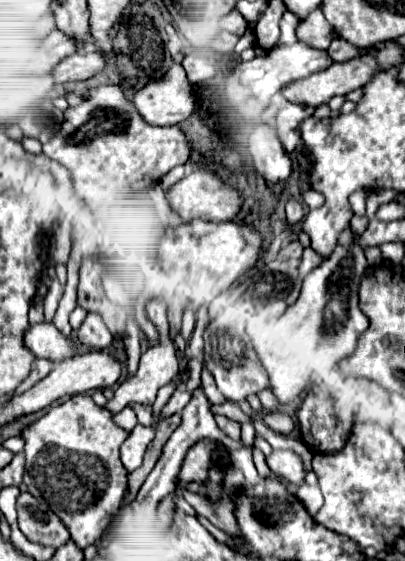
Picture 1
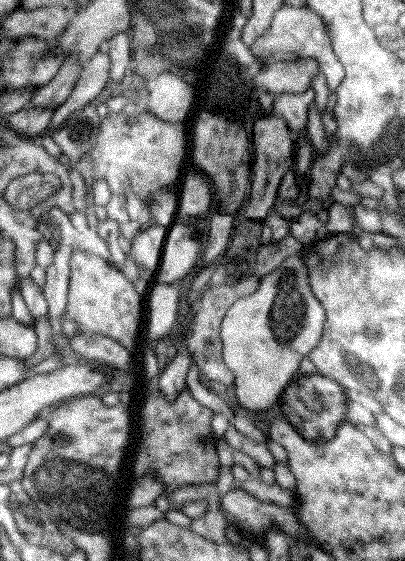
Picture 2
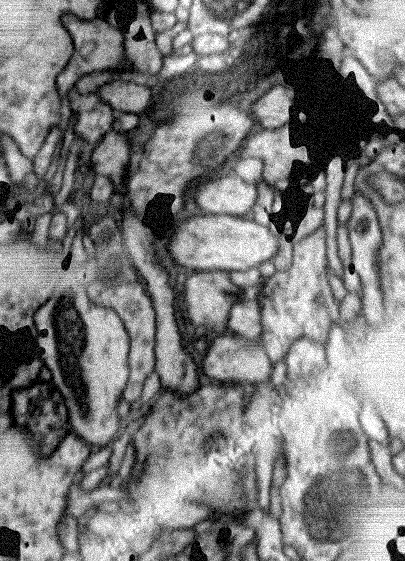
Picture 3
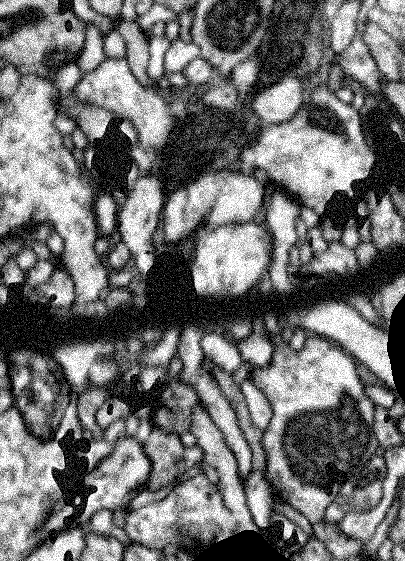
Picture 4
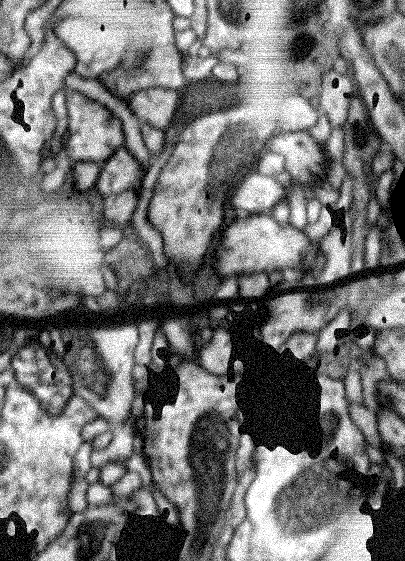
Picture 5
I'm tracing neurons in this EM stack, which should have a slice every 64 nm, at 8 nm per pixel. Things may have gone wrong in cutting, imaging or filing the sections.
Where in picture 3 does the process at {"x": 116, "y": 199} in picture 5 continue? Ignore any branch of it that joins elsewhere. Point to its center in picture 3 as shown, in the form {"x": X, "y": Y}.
{"x": 102, "y": 190}

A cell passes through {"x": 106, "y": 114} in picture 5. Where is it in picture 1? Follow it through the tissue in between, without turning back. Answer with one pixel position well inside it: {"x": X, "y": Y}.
{"x": 287, "y": 119}

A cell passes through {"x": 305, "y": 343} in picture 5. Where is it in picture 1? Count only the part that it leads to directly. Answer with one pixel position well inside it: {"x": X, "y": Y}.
{"x": 93, "y": 334}

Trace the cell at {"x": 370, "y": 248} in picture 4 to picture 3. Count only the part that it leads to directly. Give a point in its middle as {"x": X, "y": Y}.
{"x": 345, "y": 209}

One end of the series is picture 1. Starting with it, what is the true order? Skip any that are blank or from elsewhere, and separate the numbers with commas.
1, 4, 2, 3, 5

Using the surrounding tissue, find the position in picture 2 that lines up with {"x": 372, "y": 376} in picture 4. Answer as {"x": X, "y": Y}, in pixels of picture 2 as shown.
{"x": 25, "y": 426}

